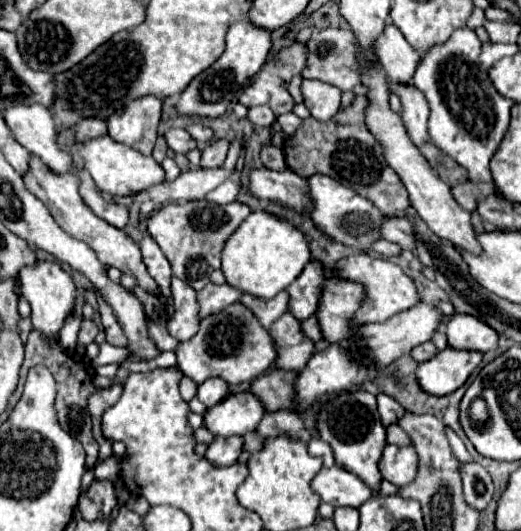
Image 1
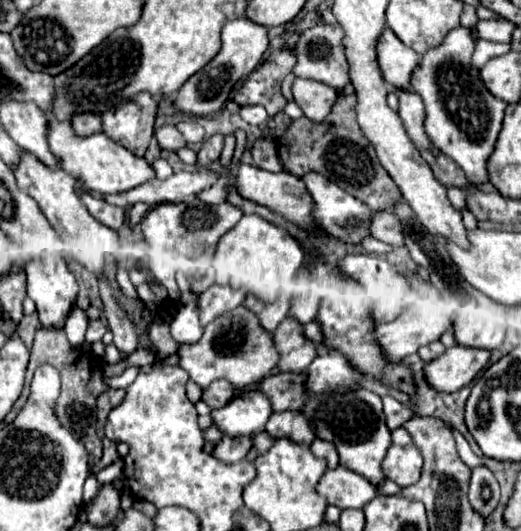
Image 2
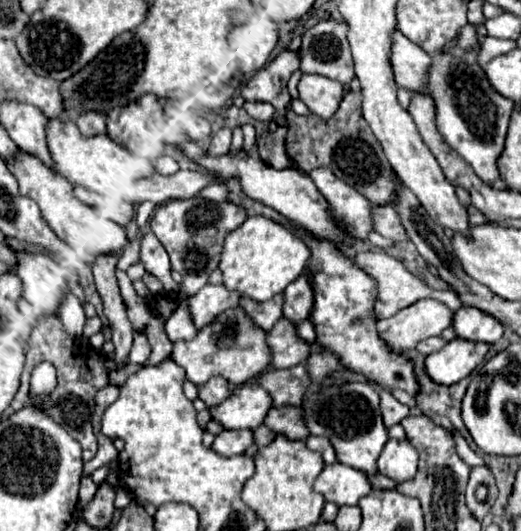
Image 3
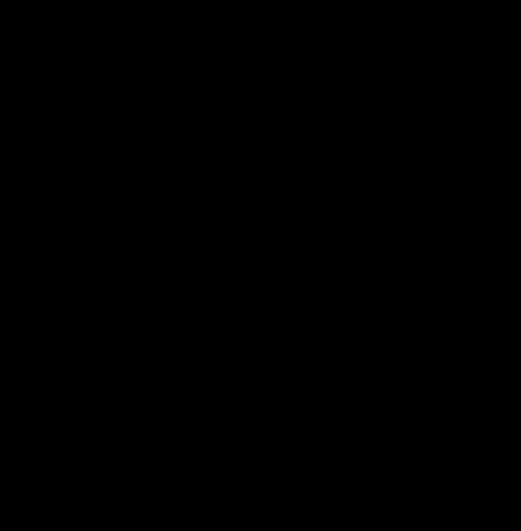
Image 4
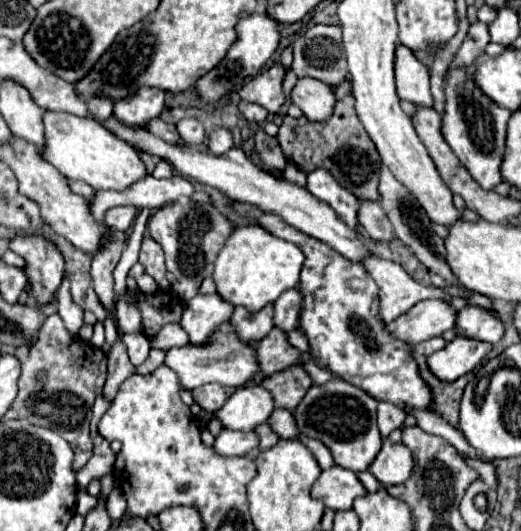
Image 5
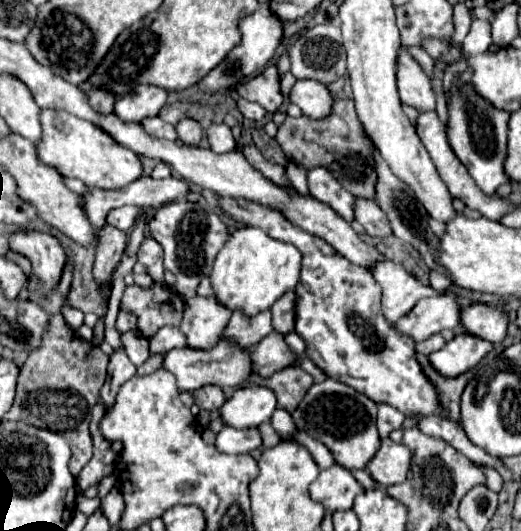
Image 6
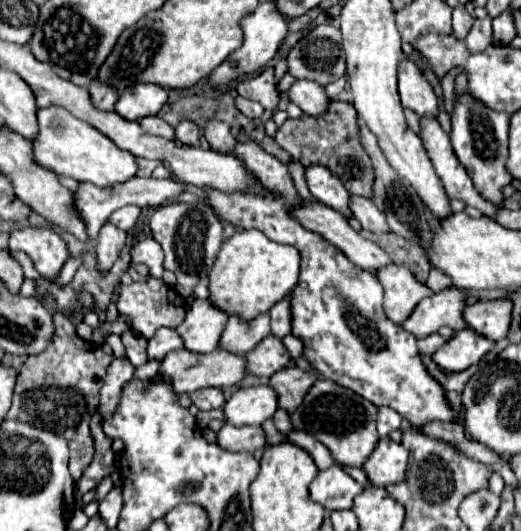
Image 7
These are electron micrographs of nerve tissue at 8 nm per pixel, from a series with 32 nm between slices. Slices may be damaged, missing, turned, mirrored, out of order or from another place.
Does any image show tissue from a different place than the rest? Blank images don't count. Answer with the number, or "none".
none

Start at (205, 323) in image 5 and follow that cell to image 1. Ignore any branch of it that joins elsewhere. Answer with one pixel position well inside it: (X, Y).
(213, 298)

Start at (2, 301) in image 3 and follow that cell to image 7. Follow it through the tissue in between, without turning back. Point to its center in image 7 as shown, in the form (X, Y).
(7, 269)

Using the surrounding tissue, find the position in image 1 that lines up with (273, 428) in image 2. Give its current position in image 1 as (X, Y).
(267, 427)

